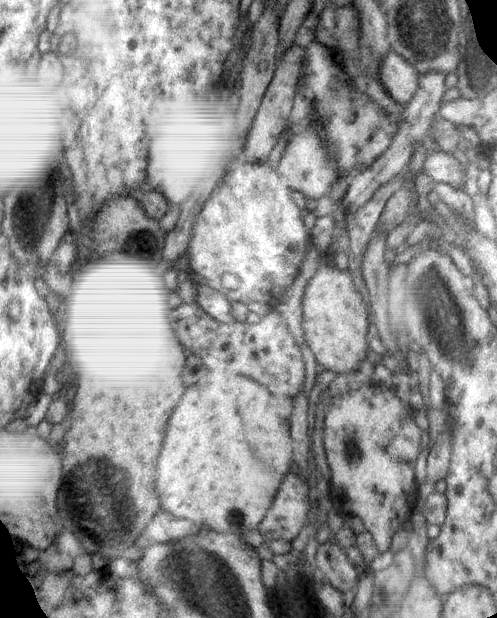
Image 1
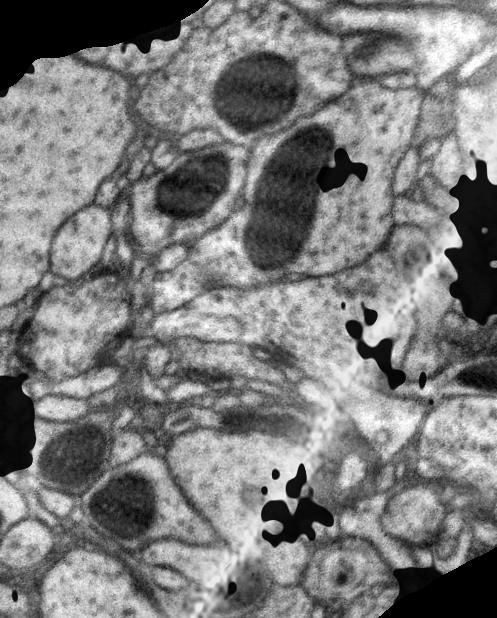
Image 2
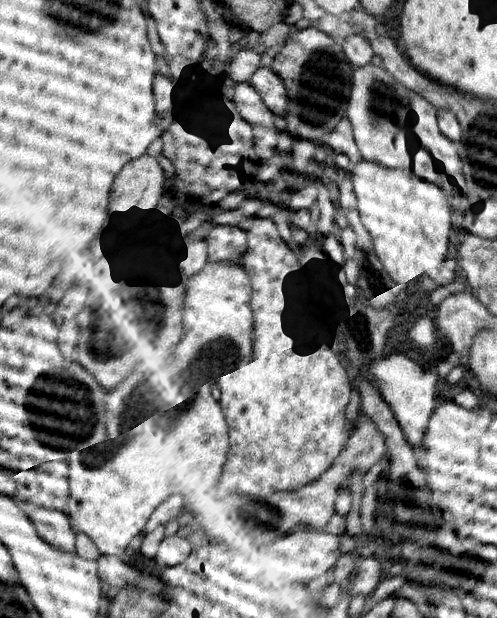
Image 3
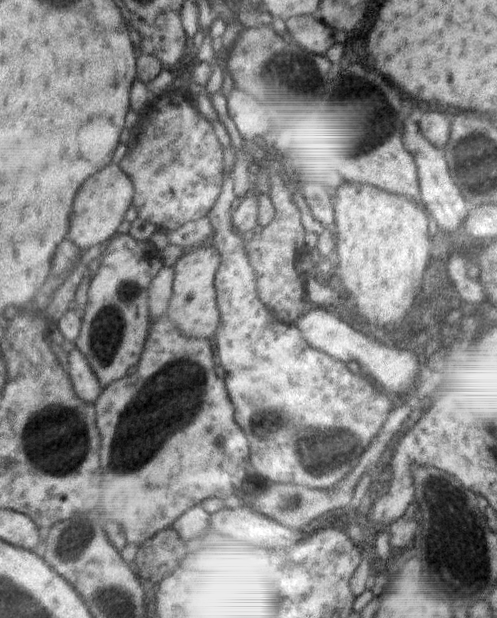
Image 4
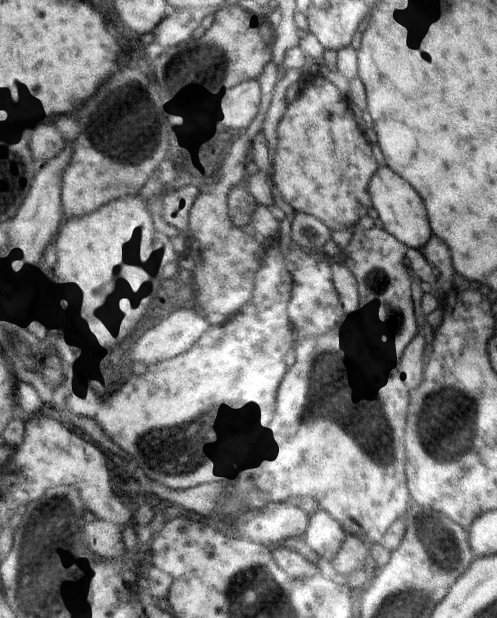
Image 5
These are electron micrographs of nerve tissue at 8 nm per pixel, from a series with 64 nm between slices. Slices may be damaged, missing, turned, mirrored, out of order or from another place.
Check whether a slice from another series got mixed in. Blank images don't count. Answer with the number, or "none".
1

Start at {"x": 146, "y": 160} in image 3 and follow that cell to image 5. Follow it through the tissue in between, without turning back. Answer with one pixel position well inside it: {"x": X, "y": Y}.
{"x": 400, "y": 207}

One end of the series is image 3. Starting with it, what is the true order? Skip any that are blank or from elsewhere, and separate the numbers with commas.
3, 2, 4, 5

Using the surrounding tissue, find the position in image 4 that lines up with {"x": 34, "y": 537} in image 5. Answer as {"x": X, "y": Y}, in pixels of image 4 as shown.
{"x": 469, "y": 520}

